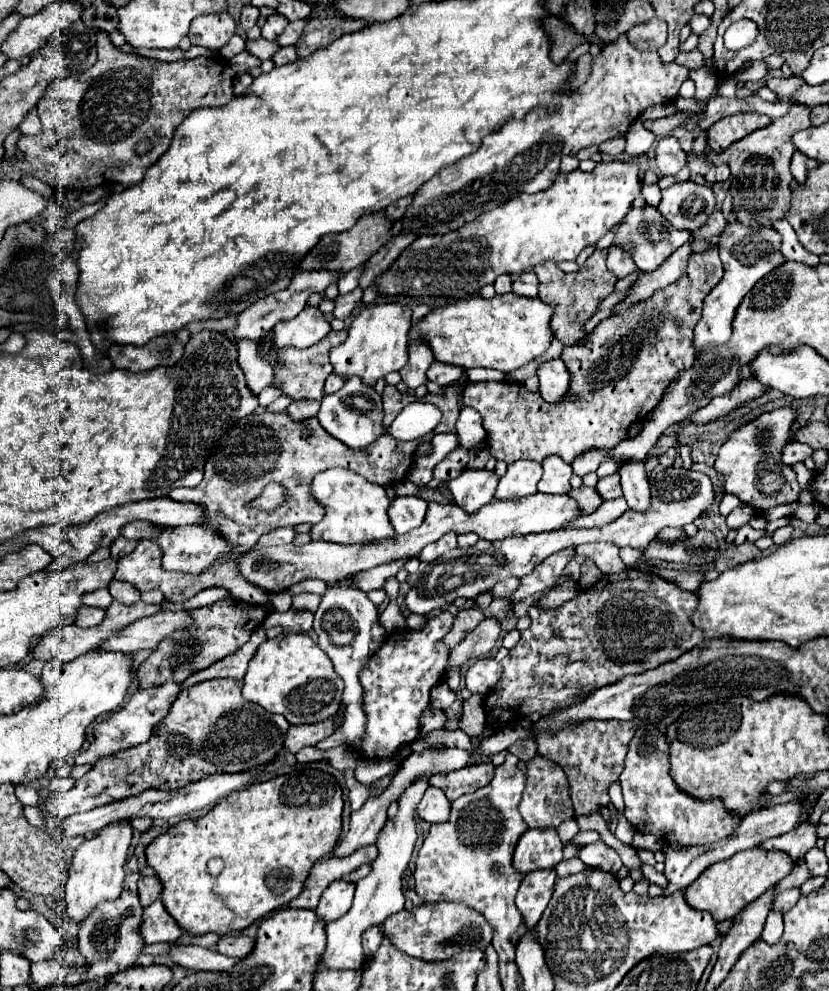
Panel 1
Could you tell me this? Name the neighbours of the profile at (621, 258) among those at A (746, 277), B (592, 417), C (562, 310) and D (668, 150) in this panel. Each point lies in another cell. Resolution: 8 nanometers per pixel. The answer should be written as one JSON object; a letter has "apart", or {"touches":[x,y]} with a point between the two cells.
{"A":"apart","B":"apart","C":{"touches":[608,268]},"D":"apart"}

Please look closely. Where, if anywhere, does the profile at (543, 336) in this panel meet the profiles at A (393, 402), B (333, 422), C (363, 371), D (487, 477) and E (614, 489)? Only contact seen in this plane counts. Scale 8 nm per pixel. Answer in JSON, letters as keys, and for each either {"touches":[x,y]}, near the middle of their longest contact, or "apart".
{"A":"apart","B":"apart","C":{"touches":[408,335]},"D":"apart","E":"apart"}

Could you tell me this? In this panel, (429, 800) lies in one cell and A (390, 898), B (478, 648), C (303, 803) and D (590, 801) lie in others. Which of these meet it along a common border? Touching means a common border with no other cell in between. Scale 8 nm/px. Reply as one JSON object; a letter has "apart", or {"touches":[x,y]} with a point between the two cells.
{"A":{"touches":[420,800]},"B":"apart","C":"apart","D":"apart"}

